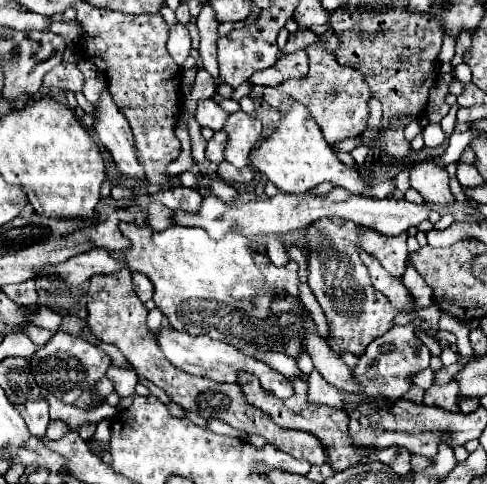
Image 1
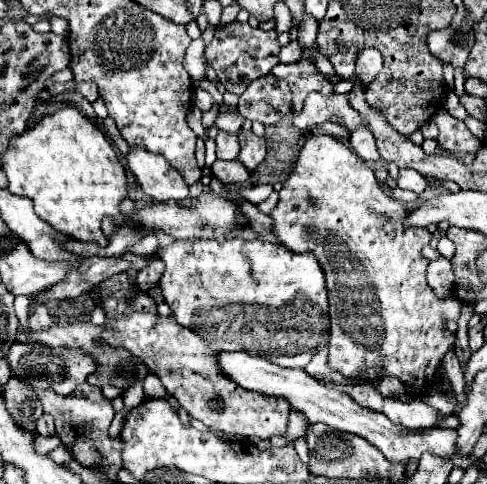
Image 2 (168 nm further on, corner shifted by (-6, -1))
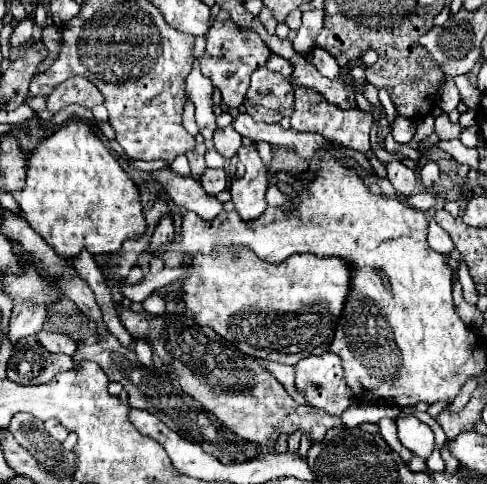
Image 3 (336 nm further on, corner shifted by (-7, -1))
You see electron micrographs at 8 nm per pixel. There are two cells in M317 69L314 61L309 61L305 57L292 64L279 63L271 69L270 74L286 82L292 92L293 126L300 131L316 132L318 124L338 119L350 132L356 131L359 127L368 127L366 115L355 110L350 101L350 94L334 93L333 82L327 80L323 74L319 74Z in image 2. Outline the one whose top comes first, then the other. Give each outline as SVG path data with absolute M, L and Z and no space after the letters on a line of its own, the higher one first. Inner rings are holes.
M301 57L292 64L279 63L271 69L271 75L279 77L292 92L292 111L300 112L309 93L328 95L334 93L333 82L317 72L314 61Z
M309 93L300 112L291 113L293 126L300 131L316 132L318 124L338 119L350 132L368 127L366 115L355 110L350 94Z

